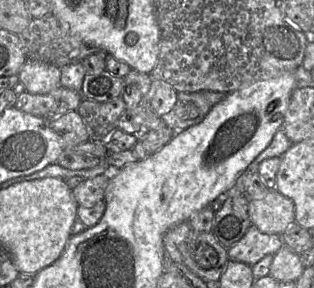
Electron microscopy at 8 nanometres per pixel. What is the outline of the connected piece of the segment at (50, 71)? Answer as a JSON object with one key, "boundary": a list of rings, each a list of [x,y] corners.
{"boundary":[[[27,59],[18,73],[19,82],[31,94],[47,94],[60,85],[60,68],[36,59]]]}

